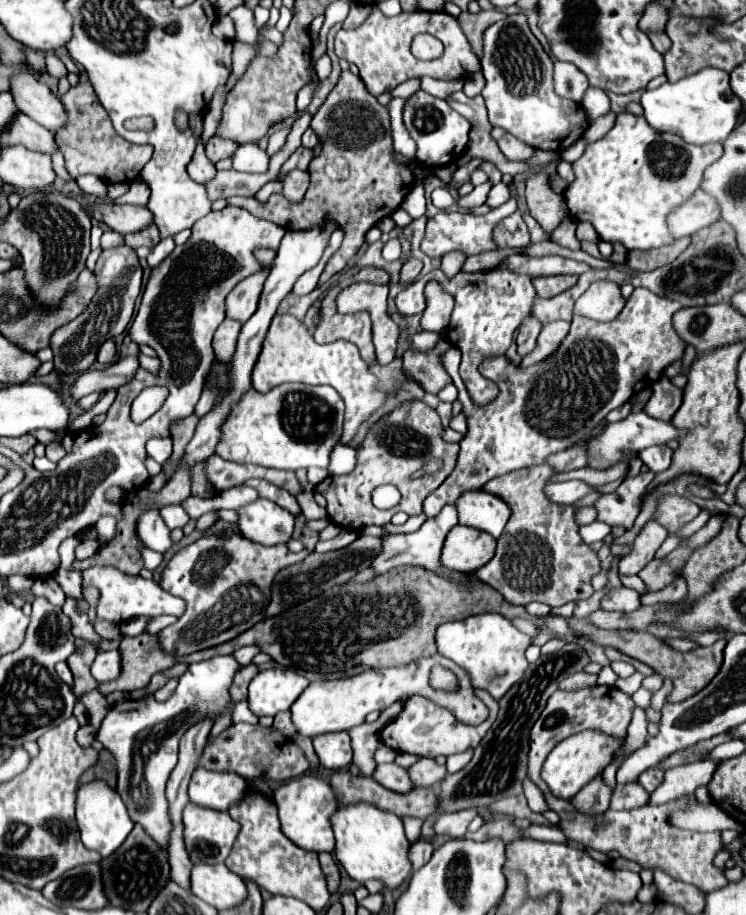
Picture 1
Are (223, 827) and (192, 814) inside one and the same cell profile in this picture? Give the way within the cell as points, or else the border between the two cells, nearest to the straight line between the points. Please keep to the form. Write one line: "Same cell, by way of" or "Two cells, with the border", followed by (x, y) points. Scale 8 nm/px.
Same cell, by way of (206, 822)

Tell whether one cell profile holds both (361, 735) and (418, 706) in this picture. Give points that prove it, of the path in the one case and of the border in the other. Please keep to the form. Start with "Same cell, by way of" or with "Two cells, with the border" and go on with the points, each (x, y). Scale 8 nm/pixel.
Two cells, with the border (382, 744), (381, 731), (383, 731), (383, 729), (391, 721), (393, 721), (393, 719), (397, 718), (397, 715), (402, 711), (402, 704)

